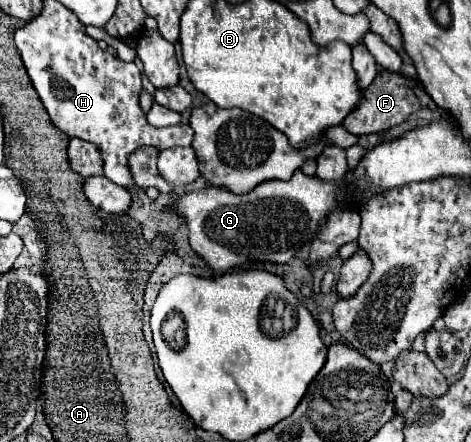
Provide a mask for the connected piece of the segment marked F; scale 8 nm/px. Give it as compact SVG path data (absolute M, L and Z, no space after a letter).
M381 70L381 72L377 74L377 78L373 80L373 84L361 92L361 102L359 102L359 106L357 106L355 110L351 110L351 114L343 120L343 126L345 126L351 134L363 136L363 134L373 134L373 132L383 132L383 130L387 130L387 128L391 128L391 126L397 126L397 124L405 122L413 112L417 112L417 110L421 110L421 108L425 108L425 106L431 106L431 108L435 106L435 102L429 98L429 94L425 92L425 88L423 88L421 82L407 80L407 76L403 76L403 74L399 74L399 72L395 72L393 78L403 78L403 80L397 80L397 82L395 82L395 80L391 80L391 76L389 76L387 82L379 82L379 78L385 76L385 74L393 74L393 72Z

